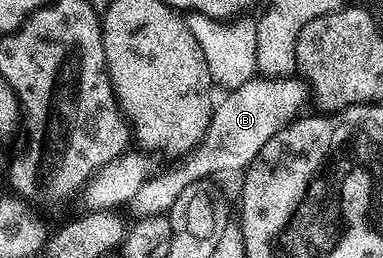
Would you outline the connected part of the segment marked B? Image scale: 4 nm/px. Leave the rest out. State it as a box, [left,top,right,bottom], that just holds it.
[128,74,312,217]

